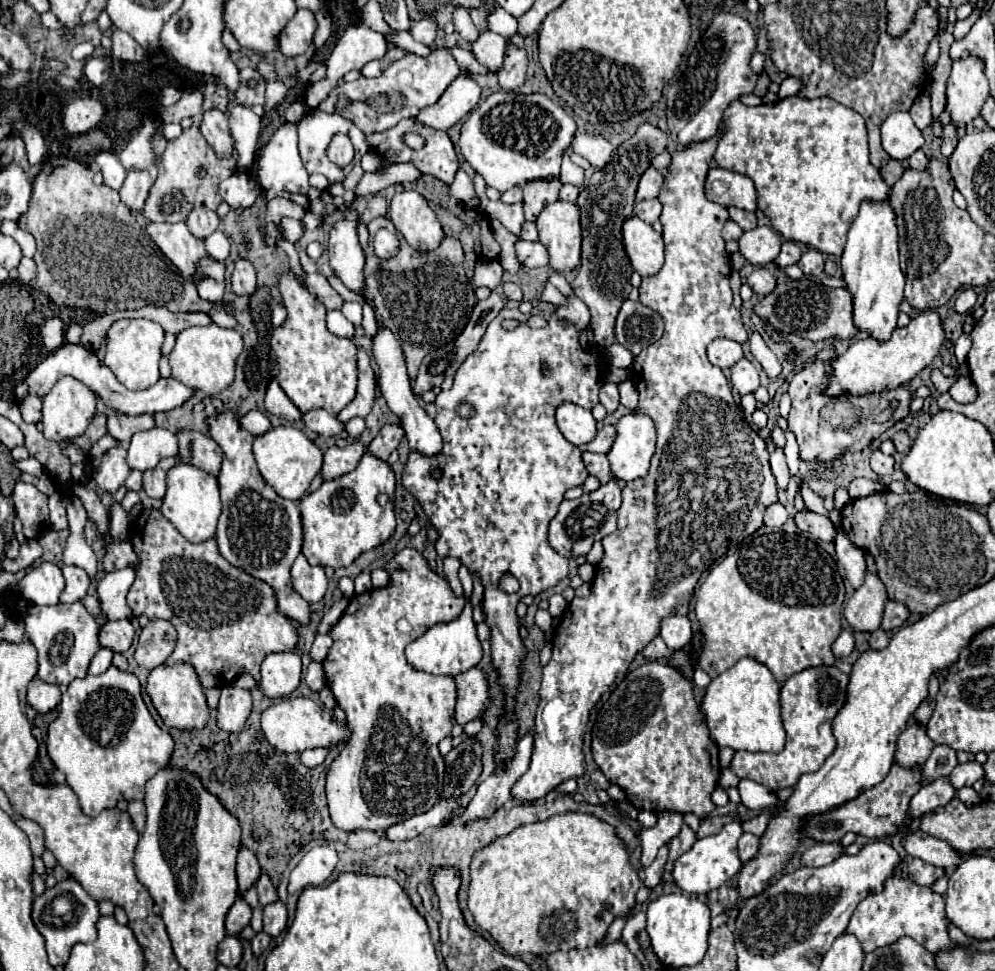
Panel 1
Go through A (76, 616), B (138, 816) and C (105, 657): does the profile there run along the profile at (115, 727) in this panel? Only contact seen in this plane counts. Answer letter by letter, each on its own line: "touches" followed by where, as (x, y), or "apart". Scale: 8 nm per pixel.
A: touches (78, 678)
B: touches (136, 799)
C: touches (100, 673)

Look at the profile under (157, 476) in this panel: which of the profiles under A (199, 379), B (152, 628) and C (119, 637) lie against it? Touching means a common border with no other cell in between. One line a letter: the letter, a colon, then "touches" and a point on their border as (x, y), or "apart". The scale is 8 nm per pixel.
A: apart
B: apart
C: apart

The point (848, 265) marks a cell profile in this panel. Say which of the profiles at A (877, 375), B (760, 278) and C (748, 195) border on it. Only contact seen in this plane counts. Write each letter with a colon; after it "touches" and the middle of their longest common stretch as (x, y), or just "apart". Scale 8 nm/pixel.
A: touches (879, 339)
B: apart
C: apart

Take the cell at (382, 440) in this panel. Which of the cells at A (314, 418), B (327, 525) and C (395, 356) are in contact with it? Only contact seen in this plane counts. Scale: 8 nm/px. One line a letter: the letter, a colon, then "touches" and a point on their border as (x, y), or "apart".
A: apart
B: touches (376, 456)
C: touches (403, 428)

